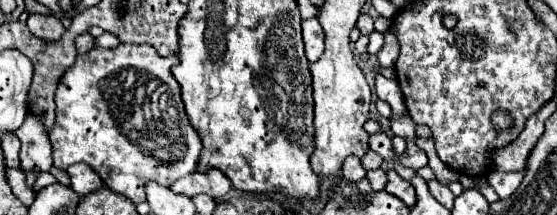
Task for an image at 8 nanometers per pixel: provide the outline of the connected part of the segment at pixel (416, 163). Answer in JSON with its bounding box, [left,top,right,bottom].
[393,144,427,170]

